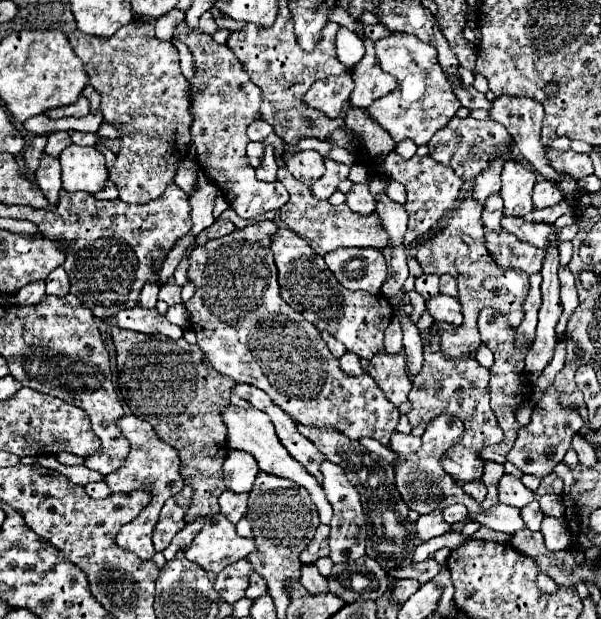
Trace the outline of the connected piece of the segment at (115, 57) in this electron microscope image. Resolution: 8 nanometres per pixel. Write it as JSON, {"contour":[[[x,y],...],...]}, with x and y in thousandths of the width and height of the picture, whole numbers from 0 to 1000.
{"contour":[[[221,34],[201,44],[188,60],[155,60],[138,57],[135,50],[121,50],[115,57],[115,69],[125,79],[125,89],[138,99],[138,108],[148,121],[148,134],[168,153],[168,179],[178,199],[198,195],[191,202],[201,218],[201,244],[195,250],[191,267],[181,273],[181,289],[198,305],[198,321],[218,331],[238,331],[255,325],[271,312],[281,292],[291,286],[291,273],[301,254],[311,250],[311,237],[318,228],[318,186],[314,186],[314,160],[318,137],[304,124],[298,111],[298,82],[285,66],[265,66],[258,60],[258,44],[251,37]]]}

